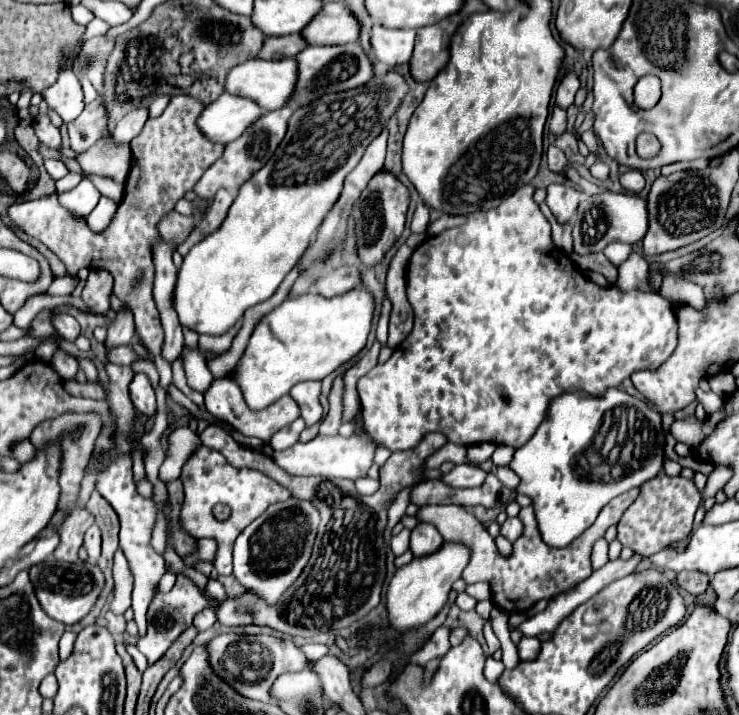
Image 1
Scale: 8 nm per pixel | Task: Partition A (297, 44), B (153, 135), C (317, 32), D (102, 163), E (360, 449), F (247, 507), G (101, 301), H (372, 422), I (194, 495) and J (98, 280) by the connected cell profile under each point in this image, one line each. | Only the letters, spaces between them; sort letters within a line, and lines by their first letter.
A
B
C
D
E
F I
G J
H

